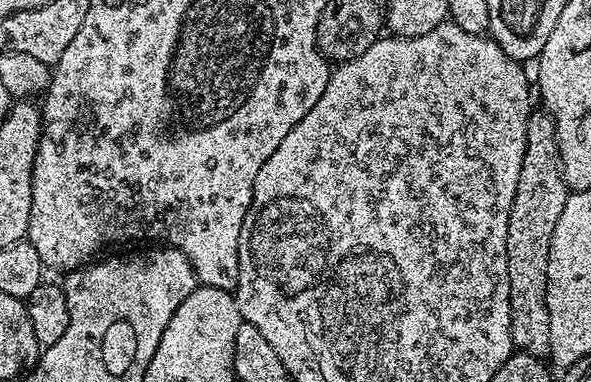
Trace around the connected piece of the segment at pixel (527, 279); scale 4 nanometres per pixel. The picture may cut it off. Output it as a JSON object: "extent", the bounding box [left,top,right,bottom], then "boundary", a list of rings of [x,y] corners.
{"extent":[507,109,569,359],"boundary":[[[536,109],[527,121],[525,160],[509,212],[507,267],[509,268],[509,308],[511,345],[516,351],[546,359],[551,352],[551,329],[547,307],[549,248],[557,220],[567,203],[569,187],[563,178],[555,119],[546,109]]]}

